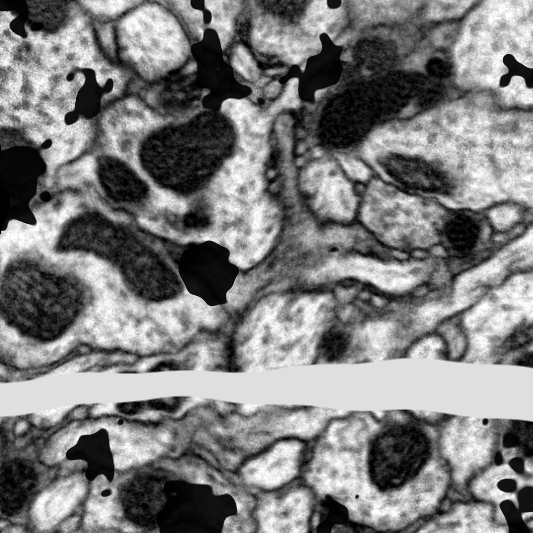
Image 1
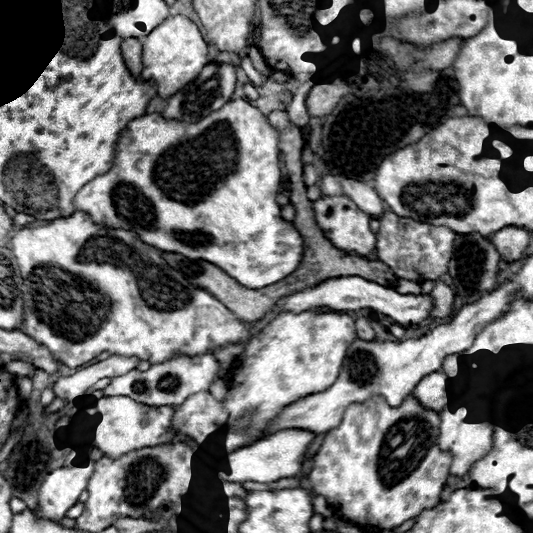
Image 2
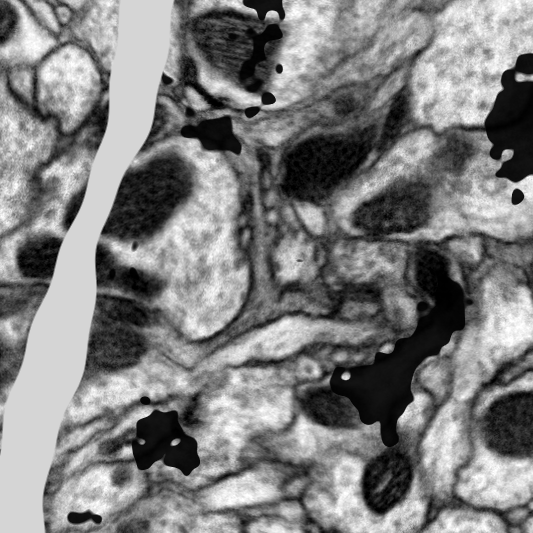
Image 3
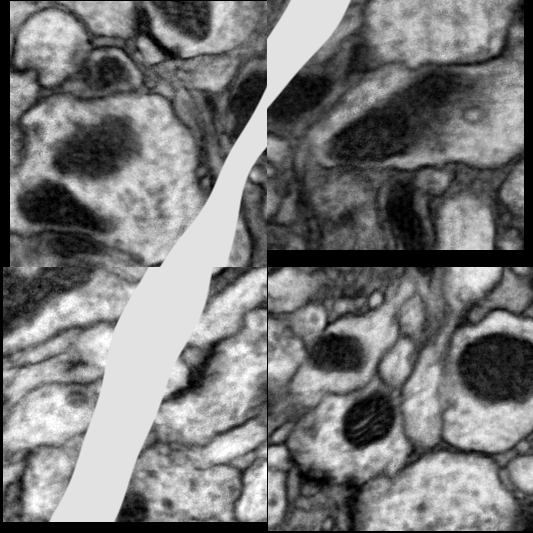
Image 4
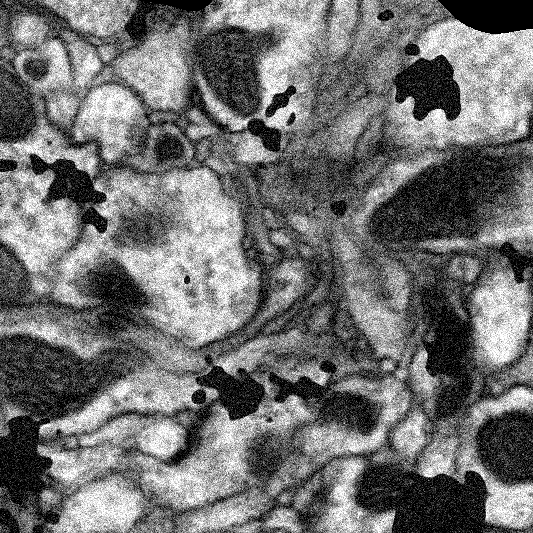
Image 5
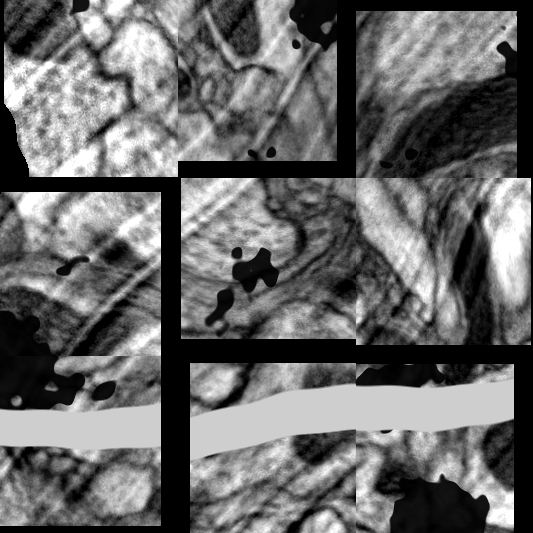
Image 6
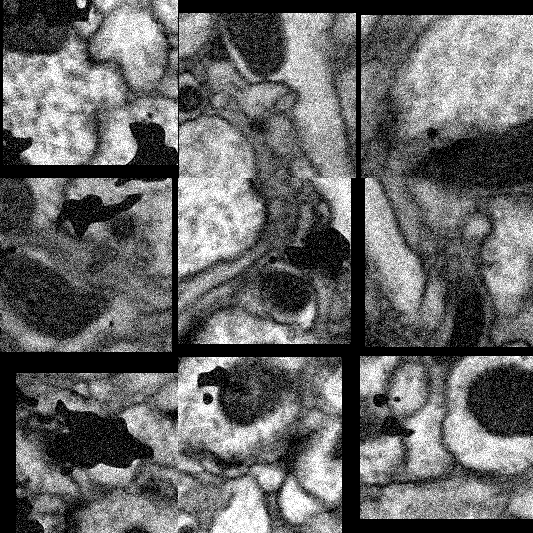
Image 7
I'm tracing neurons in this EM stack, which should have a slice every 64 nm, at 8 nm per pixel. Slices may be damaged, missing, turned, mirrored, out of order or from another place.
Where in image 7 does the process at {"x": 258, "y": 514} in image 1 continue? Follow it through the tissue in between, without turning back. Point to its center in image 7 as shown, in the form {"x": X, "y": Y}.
{"x": 242, "y": 520}

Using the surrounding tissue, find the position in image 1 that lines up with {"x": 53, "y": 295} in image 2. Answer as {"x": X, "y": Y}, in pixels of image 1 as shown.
{"x": 28, "y": 290}

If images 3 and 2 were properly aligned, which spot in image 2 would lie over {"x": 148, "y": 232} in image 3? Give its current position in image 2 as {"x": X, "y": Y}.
{"x": 194, "y": 199}

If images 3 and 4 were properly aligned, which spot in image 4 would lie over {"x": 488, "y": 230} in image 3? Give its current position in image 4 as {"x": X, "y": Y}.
{"x": 463, "y": 157}

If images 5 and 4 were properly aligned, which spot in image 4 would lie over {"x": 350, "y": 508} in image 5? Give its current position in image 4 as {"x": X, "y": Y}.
{"x": 337, "y": 442}

